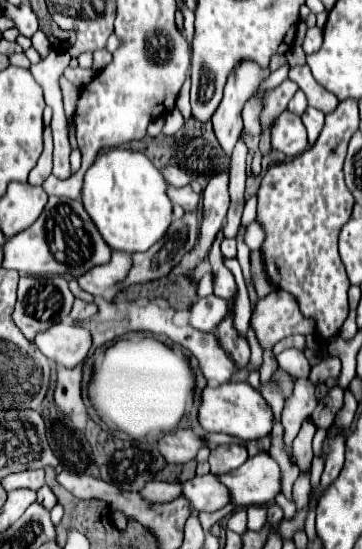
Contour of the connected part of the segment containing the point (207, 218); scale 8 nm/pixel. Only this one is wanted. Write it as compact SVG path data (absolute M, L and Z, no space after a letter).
M225 169L219 175L215 175L203 191L201 235L199 235L193 251L189 251L181 261L181 265L185 269L193 271L207 257L207 251L209 251L211 243L215 241L215 235L223 227L223 221L225 221L225 215L229 209L229 201L231 201L229 199L229 169Z

